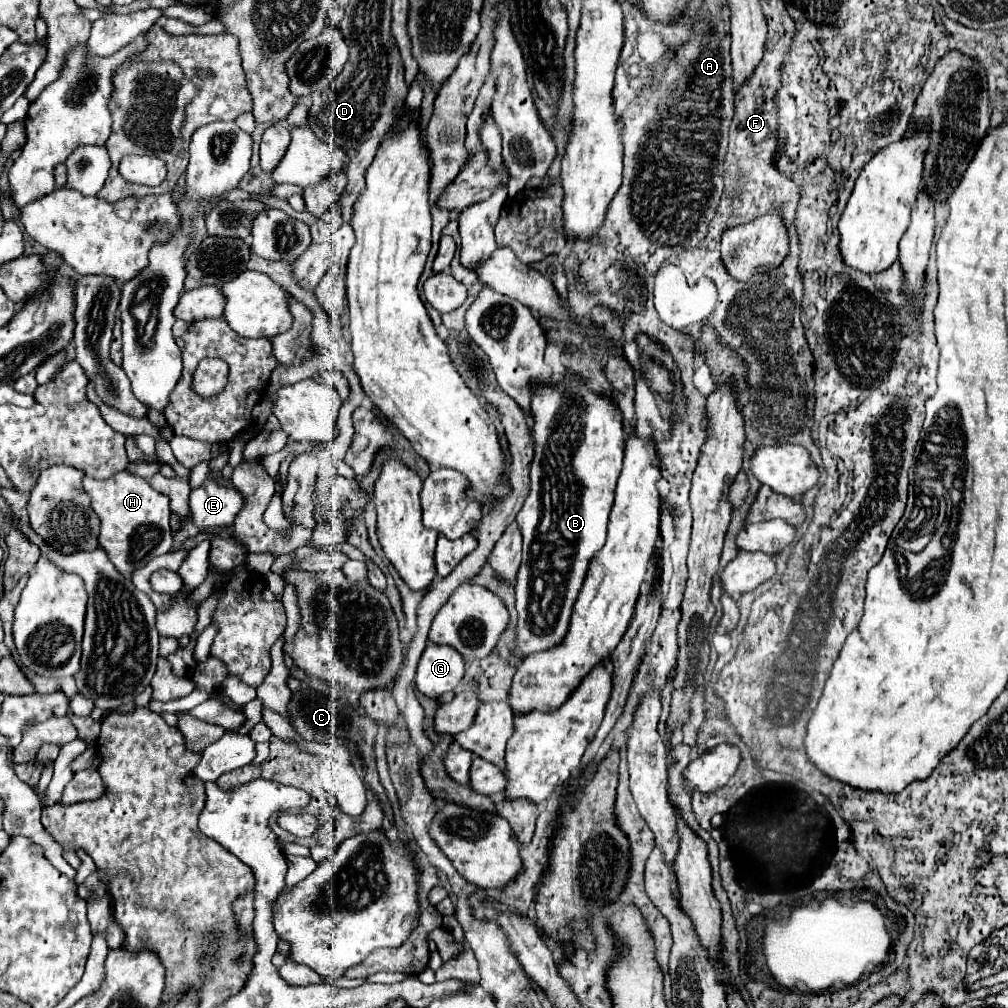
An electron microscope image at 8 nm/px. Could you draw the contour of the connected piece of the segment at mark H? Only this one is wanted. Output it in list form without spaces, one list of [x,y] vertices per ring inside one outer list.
[[[122,471],[104,481],[84,477],[84,489],[90,495],[92,507],[100,517],[100,545],[122,575],[130,577],[134,569],[172,549],[168,497],[152,489],[146,479],[128,471]]]

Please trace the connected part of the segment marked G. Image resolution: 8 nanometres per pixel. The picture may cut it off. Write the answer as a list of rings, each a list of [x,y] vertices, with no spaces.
[[[428,643],[416,673],[416,689],[428,697],[440,697],[456,689],[464,675],[464,659],[450,645],[434,645]]]

